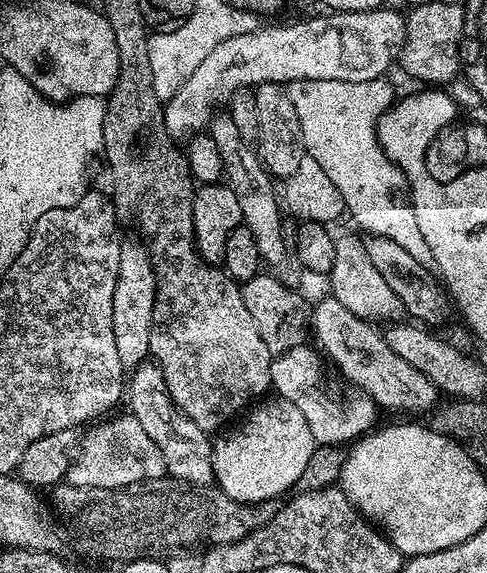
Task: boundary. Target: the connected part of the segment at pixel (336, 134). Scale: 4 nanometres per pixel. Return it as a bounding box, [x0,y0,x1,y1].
[286,79,433,266]

